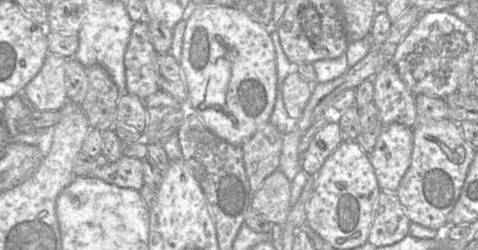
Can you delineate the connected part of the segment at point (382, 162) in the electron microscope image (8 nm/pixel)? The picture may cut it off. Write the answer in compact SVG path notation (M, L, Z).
M399 123L383 124L369 160L381 191L396 193L411 164L413 129Z

